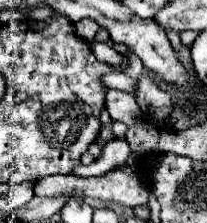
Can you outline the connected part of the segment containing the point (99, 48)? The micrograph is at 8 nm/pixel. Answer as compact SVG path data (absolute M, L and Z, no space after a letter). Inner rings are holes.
M95 43L91 49L93 49L93 55L97 57L97 61L101 61L101 63L121 65L121 61L123 61L121 53L117 53L111 45L105 45L105 43Z

